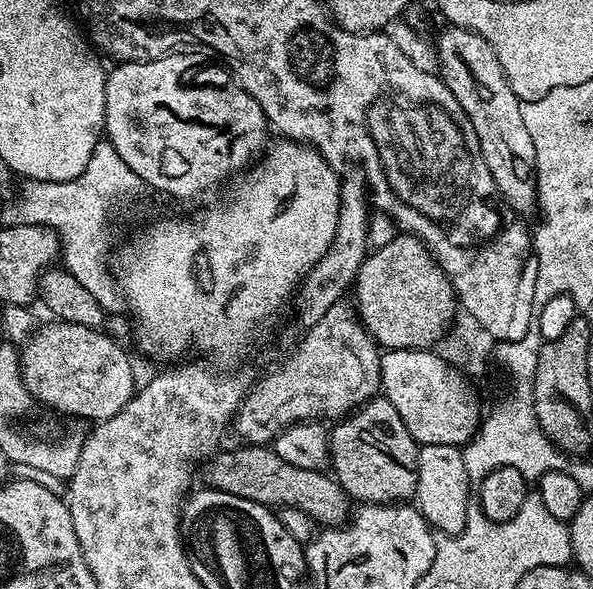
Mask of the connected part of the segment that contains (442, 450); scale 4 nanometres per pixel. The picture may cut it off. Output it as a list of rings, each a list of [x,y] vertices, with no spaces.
[[[449,444],[420,446],[414,501],[431,526],[443,536],[459,534],[467,527],[467,506],[473,501],[473,484],[467,475],[463,451]]]

